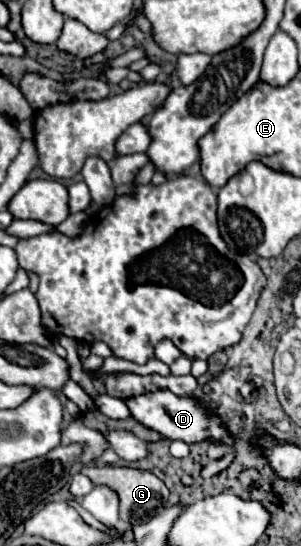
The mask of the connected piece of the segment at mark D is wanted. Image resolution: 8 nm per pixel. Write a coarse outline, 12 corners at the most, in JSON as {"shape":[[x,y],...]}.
{"shape":[[168,390],[126,400],[140,424],[170,440],[234,444],[218,416]]}

